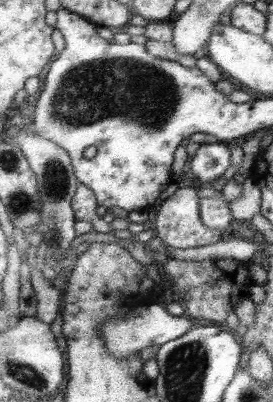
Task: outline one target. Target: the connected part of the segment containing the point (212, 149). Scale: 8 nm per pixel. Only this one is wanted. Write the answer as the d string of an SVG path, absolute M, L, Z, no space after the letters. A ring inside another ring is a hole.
M223 142L201 144L197 154L191 158L191 170L201 182L219 180L231 166L231 148Z

